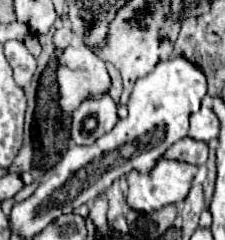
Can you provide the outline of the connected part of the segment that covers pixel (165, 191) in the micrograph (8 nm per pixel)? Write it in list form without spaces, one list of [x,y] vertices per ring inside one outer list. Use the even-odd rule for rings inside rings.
[[[160,158],[148,174],[132,170],[126,176],[128,178],[126,204],[138,212],[152,212],[152,210],[160,210],[166,204],[176,204],[186,198],[186,194],[190,190],[190,182],[196,176],[196,170],[198,168],[190,166],[188,162],[176,162],[176,160],[166,160],[166,158]]]

